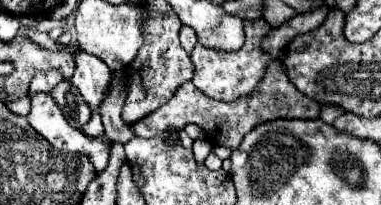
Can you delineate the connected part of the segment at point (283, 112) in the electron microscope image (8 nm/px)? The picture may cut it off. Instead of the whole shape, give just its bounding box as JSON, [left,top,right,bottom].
[132,61,320,151]

